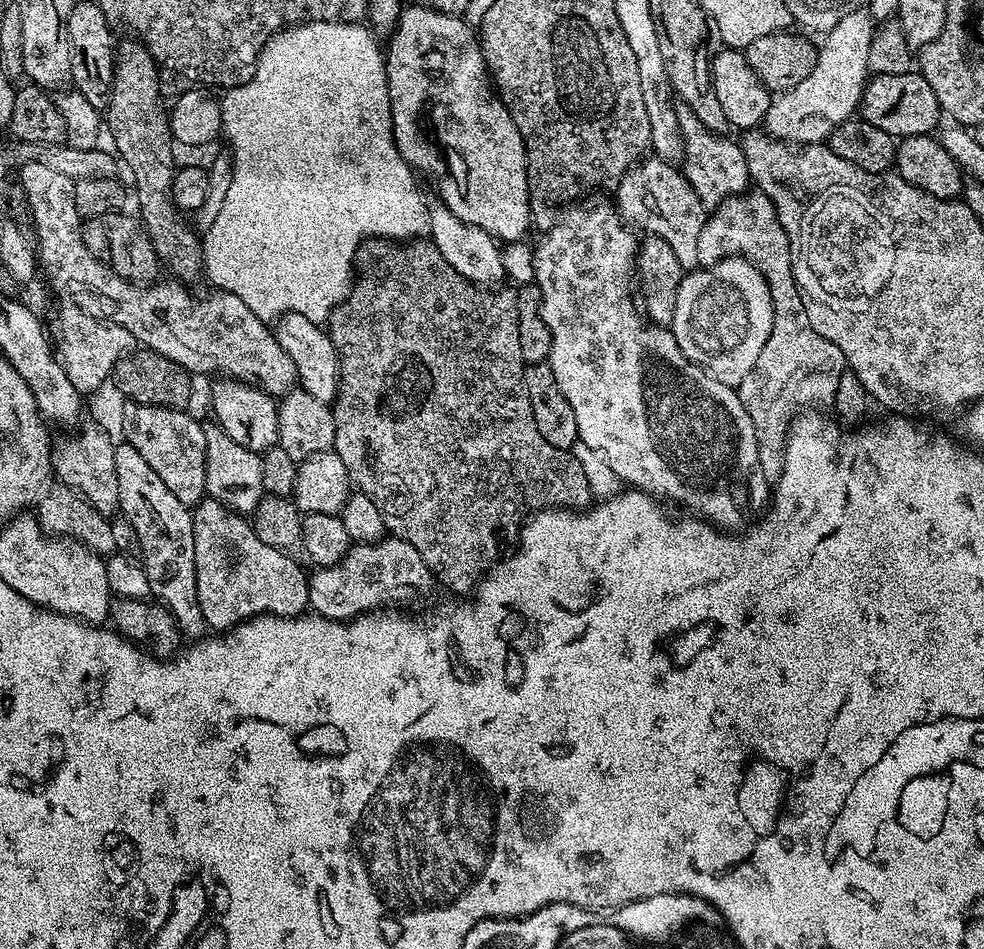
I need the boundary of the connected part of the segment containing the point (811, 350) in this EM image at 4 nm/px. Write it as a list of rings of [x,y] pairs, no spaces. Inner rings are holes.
[[[748,190],[738,196],[730,196],[719,208],[705,219],[701,236],[698,238],[698,265],[707,266],[725,260],[727,256],[741,255],[752,261],[770,286],[772,299],[772,329],[770,338],[766,338],[766,346],[762,346],[762,354],[758,354],[758,362],[754,362],[754,370],[742,378],[739,386],[740,401],[746,406],[746,414],[750,414],[750,422],[754,422],[754,434],[758,438],[760,451],[760,471],[765,477],[775,478],[780,474],[780,466],[784,454],[784,443],[788,437],[788,427],[796,419],[801,410],[809,406],[826,405],[833,399],[838,390],[839,379],[846,371],[842,350],[833,340],[827,340],[823,331],[812,325],[808,312],[804,309],[805,297],[802,295],[792,273],[792,242],[788,229],[783,228],[772,205],[772,199],[759,190]]]

